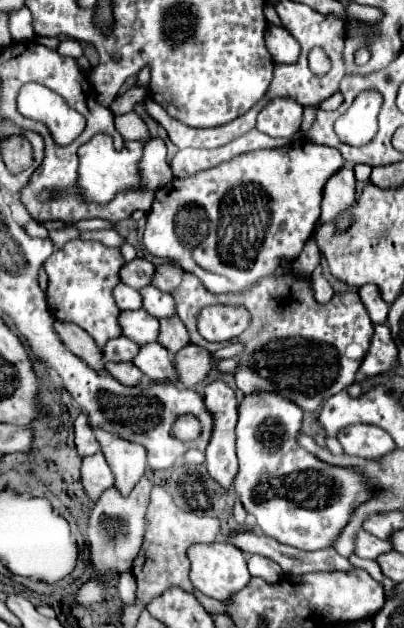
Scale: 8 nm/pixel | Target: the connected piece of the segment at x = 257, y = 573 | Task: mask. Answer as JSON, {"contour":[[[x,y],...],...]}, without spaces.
{"contour":[[[253,554],[247,557],[247,565],[253,577],[261,577],[269,583],[277,583],[279,577],[283,577],[283,571],[279,565],[275,565],[275,561],[267,561],[267,557],[259,557]]]}

